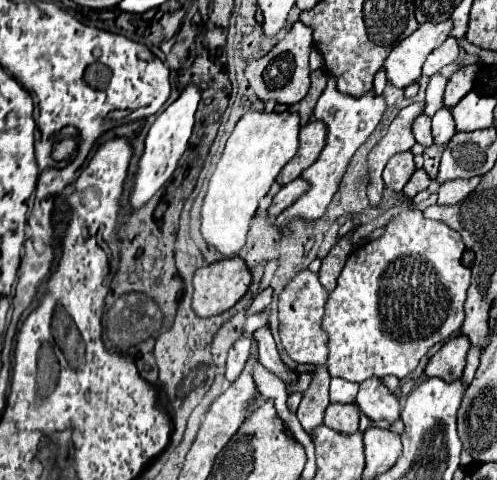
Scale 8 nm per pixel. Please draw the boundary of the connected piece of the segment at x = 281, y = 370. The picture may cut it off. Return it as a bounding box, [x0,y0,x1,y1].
[252,326,296,384]

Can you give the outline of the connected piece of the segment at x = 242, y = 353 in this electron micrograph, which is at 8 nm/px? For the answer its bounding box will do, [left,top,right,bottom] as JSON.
[226,336,252,382]

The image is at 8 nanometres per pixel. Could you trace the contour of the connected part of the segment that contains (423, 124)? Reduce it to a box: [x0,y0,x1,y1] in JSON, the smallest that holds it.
[412,112,432,146]

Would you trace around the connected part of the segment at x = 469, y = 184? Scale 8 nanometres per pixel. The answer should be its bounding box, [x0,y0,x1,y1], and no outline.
[438,176,480,204]

